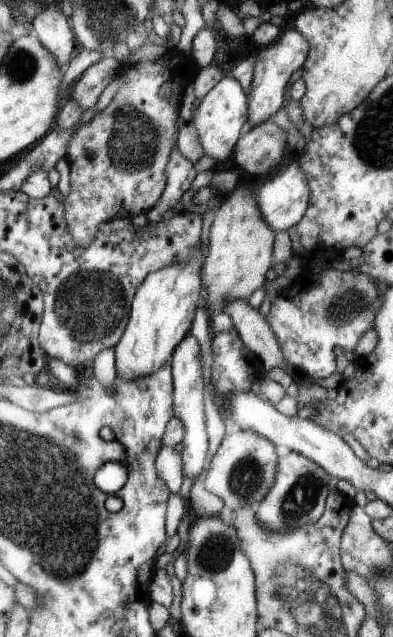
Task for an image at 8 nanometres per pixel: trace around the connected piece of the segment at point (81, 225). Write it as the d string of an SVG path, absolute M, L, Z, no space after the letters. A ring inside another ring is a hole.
M168 50L155 62L142 62L124 68L118 78L123 78L120 90L110 104L98 112L88 123L82 124L70 138L66 158L71 168L71 191L64 195L66 229L72 234L79 248L85 248L104 221L130 218L142 219L160 199L167 184L165 167L178 137L178 105L185 87L194 82L198 67L190 53ZM165 81L173 83L173 95L162 98L159 94Z

